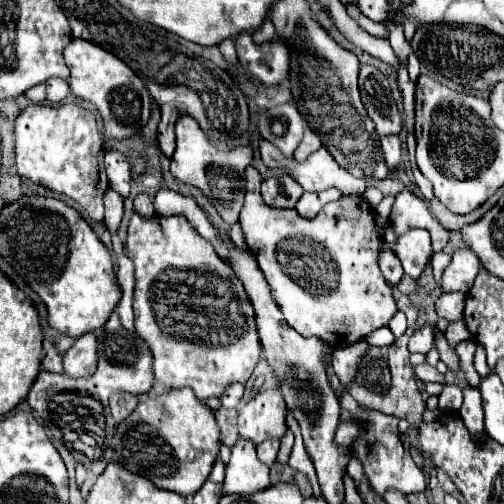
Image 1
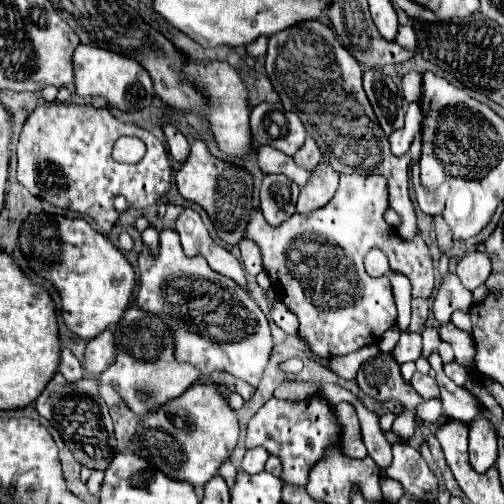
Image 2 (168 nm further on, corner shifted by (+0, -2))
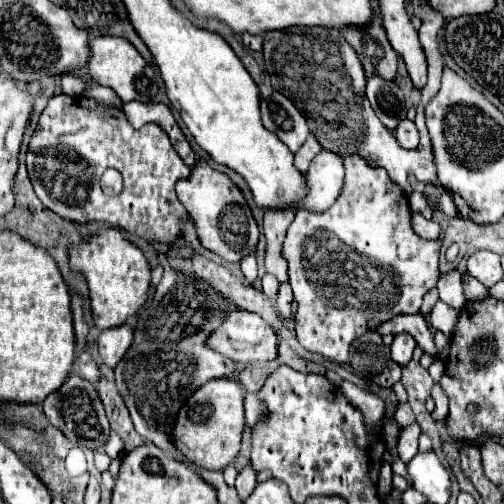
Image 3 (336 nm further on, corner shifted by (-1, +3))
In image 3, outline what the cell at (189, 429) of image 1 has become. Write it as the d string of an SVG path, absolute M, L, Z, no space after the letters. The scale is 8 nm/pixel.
M213 379L197 389L189 401L181 407L177 425L173 431L173 441L177 449L195 465L209 471L221 471L237 457L241 449L241 435L245 429L243 411L245 391L235 379Z

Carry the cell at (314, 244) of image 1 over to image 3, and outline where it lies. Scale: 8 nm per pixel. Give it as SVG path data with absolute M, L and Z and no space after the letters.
M359 155L345 157L345 189L325 211L313 213L299 209L287 229L283 255L289 261L289 283L295 299L295 331L299 343L329 361L345 365L349 345L367 331L401 313L419 313L423 295L437 285L441 241L421 239L411 227L409 199L399 185L387 177L385 169L371 167Z

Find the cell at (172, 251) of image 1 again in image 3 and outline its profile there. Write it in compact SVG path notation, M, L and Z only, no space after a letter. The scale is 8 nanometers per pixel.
M231 305L231 313L223 321L223 325L209 337L207 341L211 349L217 353L223 353L225 357L239 361L239 363L251 363L251 361L271 361L277 357L277 335L259 315L249 311L235 311Z

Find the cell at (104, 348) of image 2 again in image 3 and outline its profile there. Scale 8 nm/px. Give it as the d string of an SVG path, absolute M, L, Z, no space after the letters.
M121 325L121 327L101 331L101 335L97 339L97 349L99 349L101 361L109 367L115 367L121 361L121 357L127 353L127 349L131 347L131 341L133 341L131 325Z

